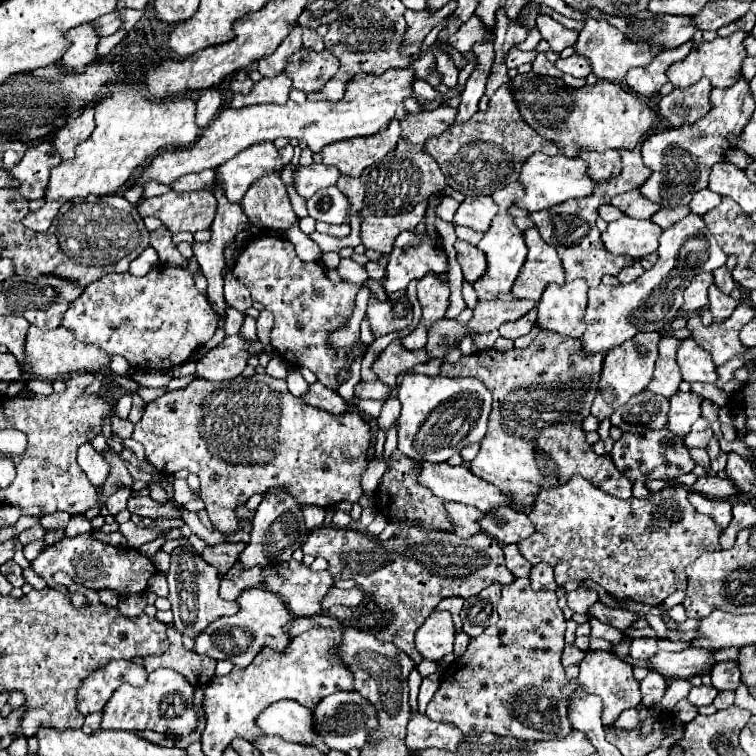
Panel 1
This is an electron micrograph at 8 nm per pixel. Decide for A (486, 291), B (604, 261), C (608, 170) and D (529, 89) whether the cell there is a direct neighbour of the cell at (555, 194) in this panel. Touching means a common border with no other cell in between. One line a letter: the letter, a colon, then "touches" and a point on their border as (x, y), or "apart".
A: touches (521, 195)
B: touches (566, 201)
C: touches (588, 168)
D: touches (567, 156)

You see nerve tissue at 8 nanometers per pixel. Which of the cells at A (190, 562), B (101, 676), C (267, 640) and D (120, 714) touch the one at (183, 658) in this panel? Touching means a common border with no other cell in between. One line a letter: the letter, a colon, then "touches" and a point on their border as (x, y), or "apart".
A: touches (177, 629)
B: touches (144, 668)
C: touches (205, 654)
D: touches (177, 672)

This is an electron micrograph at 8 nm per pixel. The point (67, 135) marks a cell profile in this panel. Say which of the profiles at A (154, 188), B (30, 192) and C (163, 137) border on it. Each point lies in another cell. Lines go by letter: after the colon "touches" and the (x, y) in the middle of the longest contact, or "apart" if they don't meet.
A: apart
B: touches (56, 149)
C: touches (86, 138)

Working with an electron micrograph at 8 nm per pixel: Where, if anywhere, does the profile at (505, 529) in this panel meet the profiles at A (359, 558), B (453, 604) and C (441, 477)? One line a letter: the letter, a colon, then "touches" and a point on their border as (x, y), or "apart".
A: touches (493, 537)
B: apart
C: touches (498, 508)

